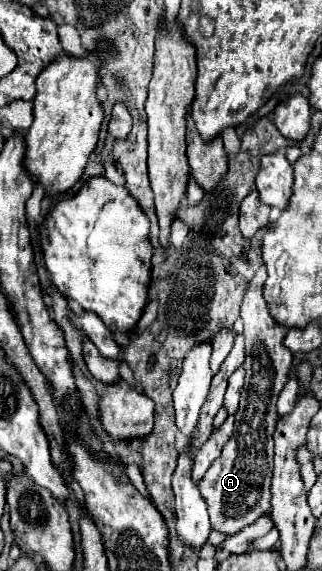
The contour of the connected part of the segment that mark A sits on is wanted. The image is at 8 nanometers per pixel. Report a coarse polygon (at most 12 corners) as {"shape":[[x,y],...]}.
{"shape":[[247,286],[235,432],[199,482],[229,536],[271,510],[287,326]]}

